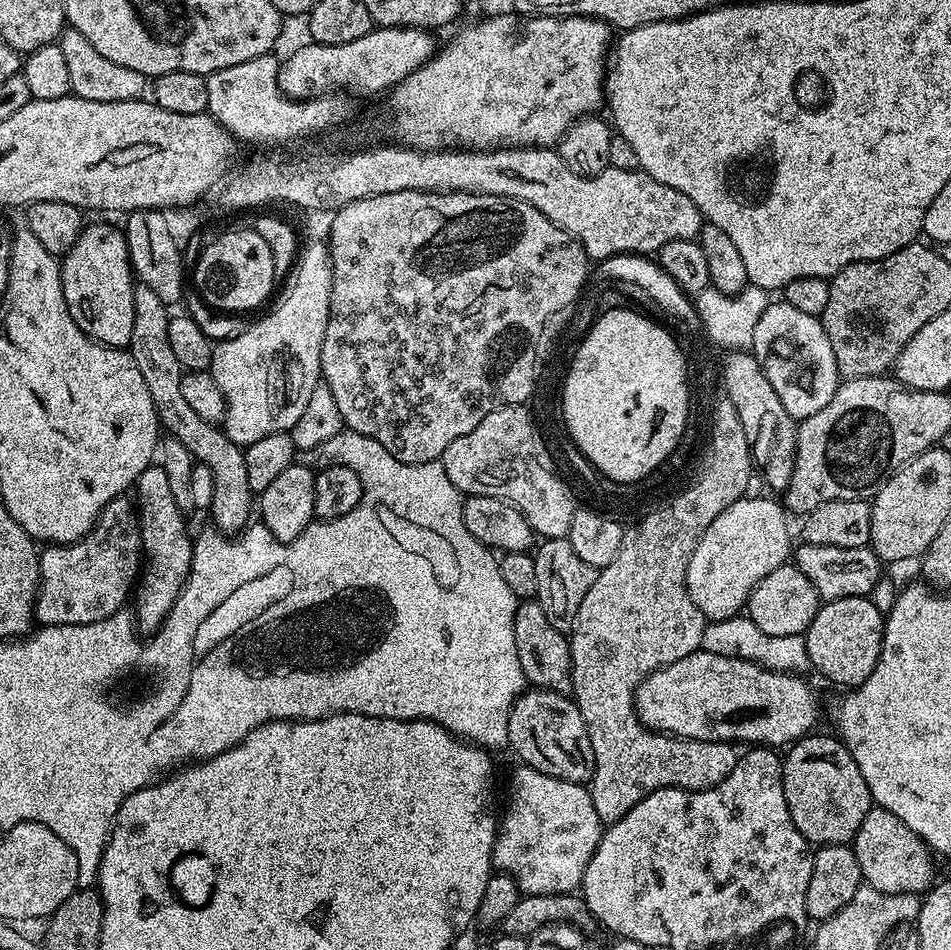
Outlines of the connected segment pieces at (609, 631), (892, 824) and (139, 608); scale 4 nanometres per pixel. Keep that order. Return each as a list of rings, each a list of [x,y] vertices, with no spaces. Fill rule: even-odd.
[[[724,398],[724,407],[720,408],[715,432],[716,460],[712,460],[712,472],[708,472],[708,476],[704,476],[704,480],[700,480],[700,484],[696,484],[696,488],[692,488],[692,492],[688,492],[688,495],[681,497],[681,500],[677,501],[676,505],[653,507],[648,512],[649,516],[642,517],[633,528],[629,527],[625,531],[622,538],[622,546],[618,546],[618,554],[614,554],[614,562],[610,562],[604,568],[597,571],[594,578],[594,586],[590,586],[590,590],[586,590],[586,598],[580,600],[576,622],[570,633],[568,642],[570,646],[570,658],[572,659],[572,691],[570,695],[576,701],[576,706],[586,722],[586,730],[590,734],[590,746],[594,746],[594,774],[590,781],[590,791],[592,801],[594,802],[594,810],[598,810],[600,819],[605,825],[614,823],[615,820],[622,818],[630,810],[634,810],[634,806],[638,806],[640,799],[659,788],[681,788],[682,790],[697,792],[698,790],[706,790],[707,788],[718,786],[718,782],[722,782],[722,778],[726,778],[730,774],[730,770],[734,770],[738,759],[738,751],[736,752],[737,745],[735,743],[727,740],[688,740],[684,736],[670,736],[666,732],[654,732],[640,723],[640,718],[636,713],[636,687],[650,673],[658,668],[665,668],[670,662],[678,662],[678,658],[686,658],[686,654],[701,651],[700,643],[702,642],[702,634],[704,633],[706,621],[698,610],[698,606],[694,606],[694,602],[688,593],[688,587],[686,586],[688,563],[698,546],[700,535],[706,530],[706,526],[710,526],[710,522],[714,522],[714,518],[718,518],[718,514],[722,514],[722,510],[726,510],[726,506],[730,506],[735,500],[741,499],[749,491],[748,483],[752,480],[752,472],[754,476],[752,446],[746,438],[746,430],[742,430],[742,421],[738,419],[738,410],[727,398]]]
[[[874,806],[862,818],[862,826],[858,826],[858,834],[851,843],[856,851],[858,866],[864,875],[863,883],[874,886],[874,890],[882,890],[888,894],[906,894],[915,892],[924,894],[933,887],[932,859],[933,853],[902,818],[890,814],[890,810]]]
[[[156,462],[148,465],[146,470],[137,478],[134,492],[140,495],[138,499],[138,515],[140,517],[140,537],[142,538],[142,567],[139,577],[134,585],[134,623],[141,633],[152,634],[164,623],[164,619],[170,614],[170,610],[180,597],[180,591],[190,574],[192,565],[193,533],[188,533],[188,524],[185,513],[181,512],[174,494],[170,494],[170,482],[166,479],[166,470]]]

